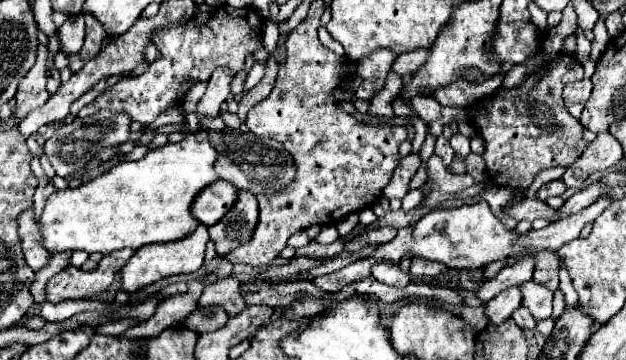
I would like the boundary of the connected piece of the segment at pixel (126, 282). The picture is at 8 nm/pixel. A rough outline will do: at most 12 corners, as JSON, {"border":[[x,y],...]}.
{"border":[[208,229],[136,249],[118,291],[136,293],[164,277],[198,271]]}

